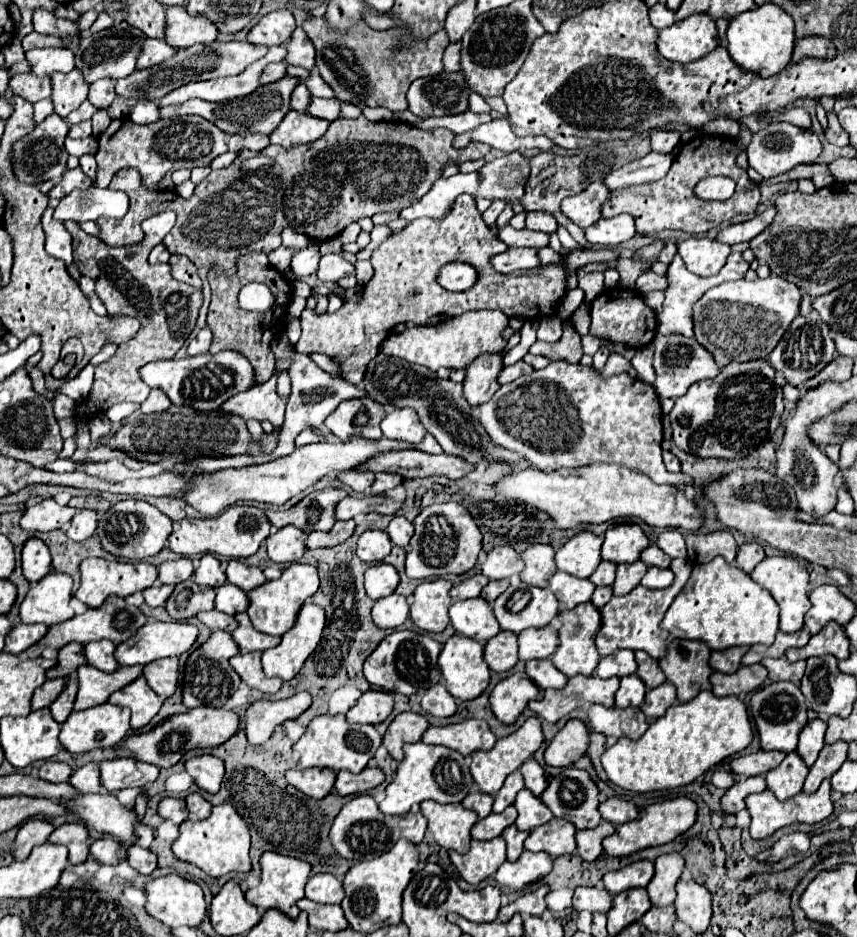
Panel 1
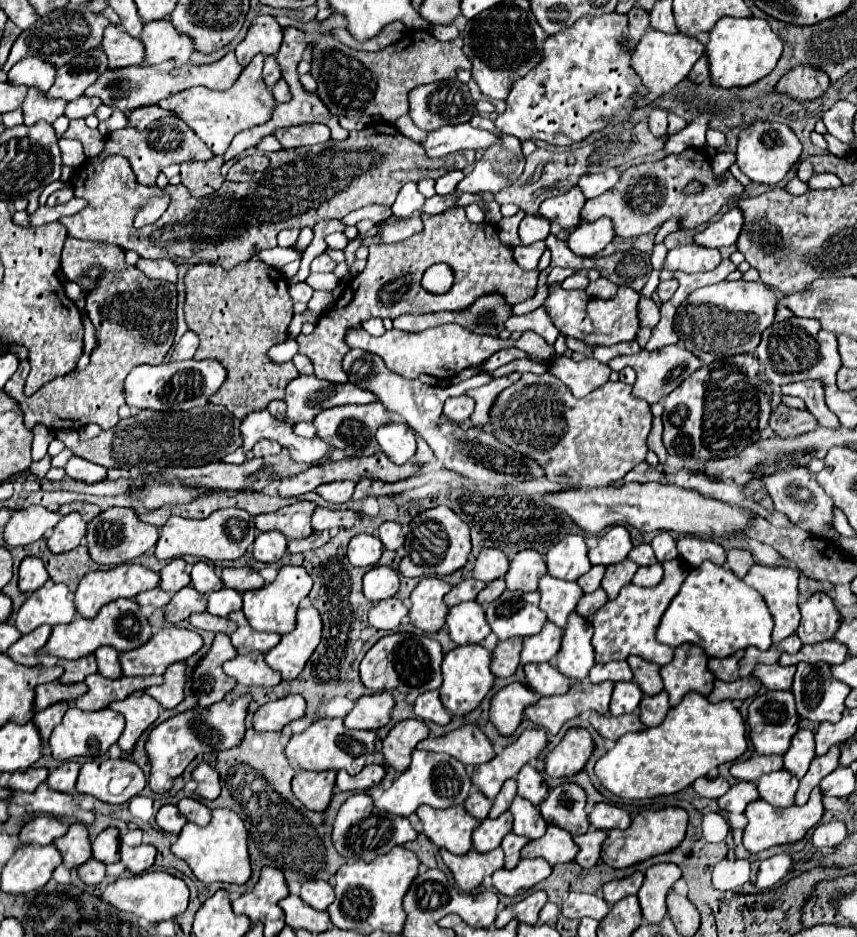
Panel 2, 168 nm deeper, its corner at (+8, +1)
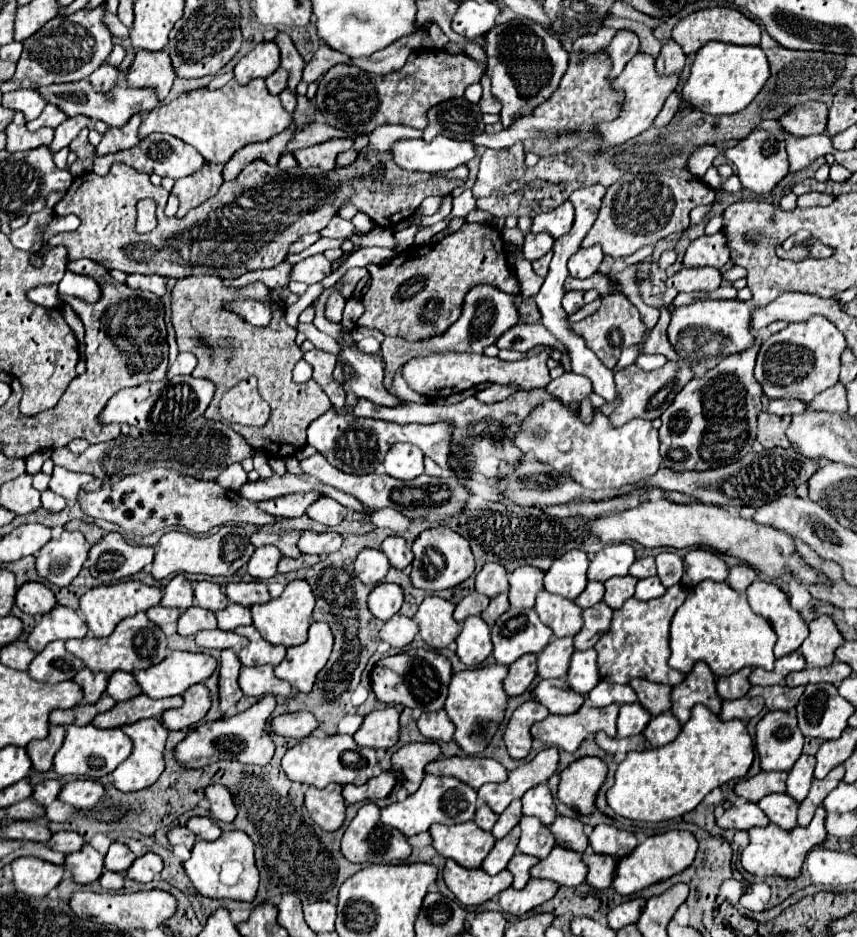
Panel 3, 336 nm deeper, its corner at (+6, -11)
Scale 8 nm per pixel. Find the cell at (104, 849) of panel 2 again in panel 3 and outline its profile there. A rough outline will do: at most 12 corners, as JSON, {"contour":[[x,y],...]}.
{"contour":[[114,841],[106,853],[108,871],[126,871],[136,855]]}

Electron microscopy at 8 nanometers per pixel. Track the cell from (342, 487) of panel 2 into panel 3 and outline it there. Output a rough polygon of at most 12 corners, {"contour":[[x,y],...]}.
{"contour":[[320,497],[306,515],[328,527],[338,525],[348,511],[334,499]]}

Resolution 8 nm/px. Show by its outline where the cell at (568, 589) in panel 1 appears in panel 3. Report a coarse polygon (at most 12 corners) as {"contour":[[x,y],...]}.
{"contour":[[540,591],[534,611],[556,637],[582,629],[582,609]]}

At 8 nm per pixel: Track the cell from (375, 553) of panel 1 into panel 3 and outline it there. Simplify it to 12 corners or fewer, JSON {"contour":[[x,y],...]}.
{"contour":[[378,549],[360,551],[354,563],[364,585],[378,585],[390,563]]}

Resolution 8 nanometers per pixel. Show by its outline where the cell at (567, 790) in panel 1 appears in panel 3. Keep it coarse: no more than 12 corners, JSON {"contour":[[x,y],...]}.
{"contour":[[558,817],[550,831],[564,849],[582,853],[588,837],[582,823]]}

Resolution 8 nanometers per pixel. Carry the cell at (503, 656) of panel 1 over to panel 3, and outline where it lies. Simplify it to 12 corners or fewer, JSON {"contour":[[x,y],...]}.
{"contour":[[536,655],[512,663],[504,691],[522,695],[536,675]]}

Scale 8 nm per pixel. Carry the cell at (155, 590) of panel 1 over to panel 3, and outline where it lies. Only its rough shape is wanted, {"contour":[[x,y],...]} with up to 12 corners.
{"contour":[[156,605],[146,615],[156,625],[178,621],[180,611]]}

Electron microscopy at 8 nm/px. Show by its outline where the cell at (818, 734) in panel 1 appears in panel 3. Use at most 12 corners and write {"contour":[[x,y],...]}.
{"contour":[[800,755],[788,771],[786,793],[798,803],[814,779],[814,757]]}

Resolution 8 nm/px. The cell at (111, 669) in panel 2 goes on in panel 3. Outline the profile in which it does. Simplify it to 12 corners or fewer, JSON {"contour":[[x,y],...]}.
{"contour":[[110,675],[106,693],[120,703],[138,697],[134,675]]}

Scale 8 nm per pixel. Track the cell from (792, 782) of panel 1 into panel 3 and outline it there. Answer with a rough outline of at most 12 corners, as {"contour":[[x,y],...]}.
{"contour":[[782,793],[760,799],[758,807],[772,823],[796,827],[798,803]]}

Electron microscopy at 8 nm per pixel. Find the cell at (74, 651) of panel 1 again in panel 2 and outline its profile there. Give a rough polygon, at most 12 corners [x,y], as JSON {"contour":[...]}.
{"contour":[[94,655],[58,659],[64,675],[58,683],[84,681],[96,673]]}

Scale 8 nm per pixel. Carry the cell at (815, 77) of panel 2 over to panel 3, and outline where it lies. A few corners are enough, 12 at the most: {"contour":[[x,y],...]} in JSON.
{"contour":[[824,103],[794,107],[780,125],[794,137],[826,133]]}

